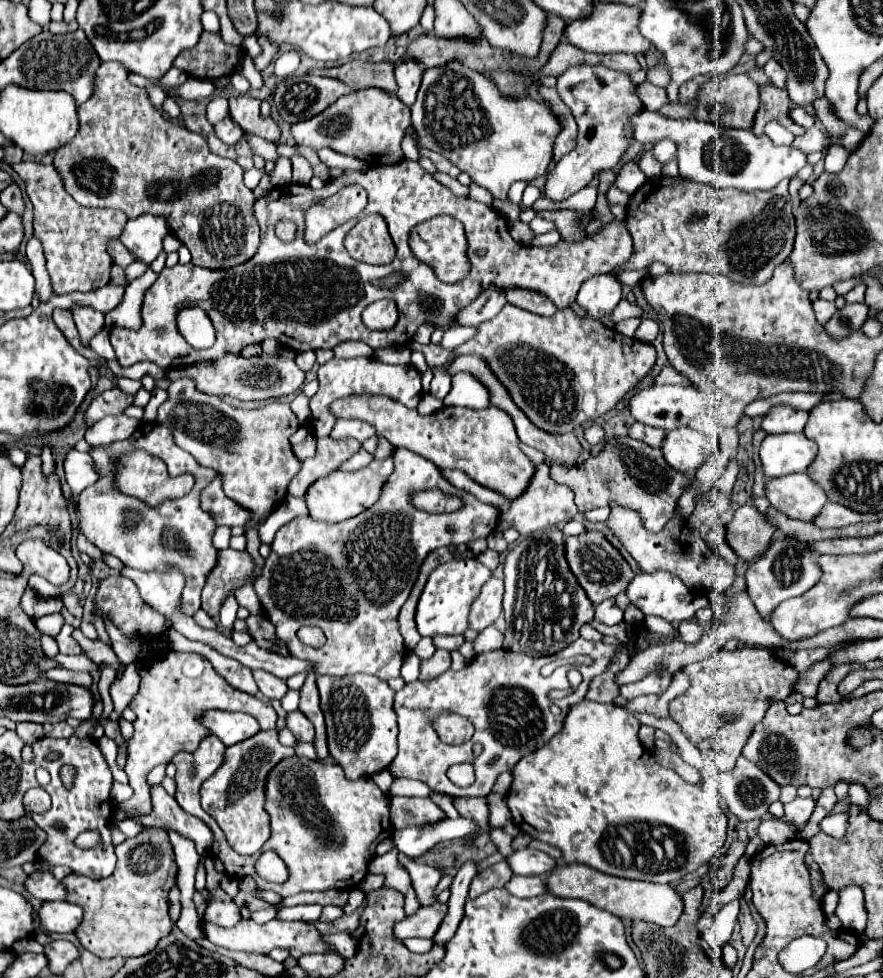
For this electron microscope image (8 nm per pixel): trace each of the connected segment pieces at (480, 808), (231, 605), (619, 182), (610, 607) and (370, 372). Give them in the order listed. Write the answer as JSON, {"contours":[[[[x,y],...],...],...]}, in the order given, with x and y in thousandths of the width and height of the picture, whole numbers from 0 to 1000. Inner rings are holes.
{"contours":[[[[515,815],[513,823],[520,829],[520,835],[529,835],[529,837],[540,842],[542,848],[536,852],[538,856],[554,852],[554,844],[552,844],[554,831],[552,831],[549,815]]],[[[259,608],[259,610],[257,610],[257,617],[253,617],[250,629],[248,629],[253,641],[257,641],[257,643],[264,641],[264,635],[266,635],[266,631],[268,631],[268,621],[271,621],[271,617],[268,617],[266,608]]],[[[710,165],[710,167],[706,167],[703,175],[699,177],[696,191],[712,197],[712,199],[717,199],[730,185],[733,185],[733,181],[721,171],[721,165]]],[[[687,612],[674,621],[674,633],[685,639],[699,639],[706,635],[706,625],[699,621],[696,612]]],[[[402,365],[402,367],[382,367],[366,371],[361,375],[361,400],[352,406],[352,435],[359,447],[368,447],[375,443],[381,428],[374,421],[373,414],[393,404],[418,402],[418,404],[441,404],[456,412],[463,418],[472,418],[477,410],[477,381],[463,373],[436,373],[425,365]]]]}

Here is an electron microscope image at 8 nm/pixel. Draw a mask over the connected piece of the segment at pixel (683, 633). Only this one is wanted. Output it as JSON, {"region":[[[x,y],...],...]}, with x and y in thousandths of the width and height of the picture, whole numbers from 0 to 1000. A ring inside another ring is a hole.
{"region":[[[787,635],[771,637],[767,645],[769,645],[771,655],[776,655],[776,657],[789,657],[789,653],[794,653],[794,649],[796,649],[796,641],[789,639]]]}

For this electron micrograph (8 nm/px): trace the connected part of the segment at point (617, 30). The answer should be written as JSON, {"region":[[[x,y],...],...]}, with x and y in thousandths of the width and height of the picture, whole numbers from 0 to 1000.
{"region":[[[674,1],[672,13],[667,17],[642,21],[638,40],[660,52],[667,52],[667,54],[717,54],[717,56],[724,56],[740,48],[721,32],[721,19],[724,19],[721,7]]]}

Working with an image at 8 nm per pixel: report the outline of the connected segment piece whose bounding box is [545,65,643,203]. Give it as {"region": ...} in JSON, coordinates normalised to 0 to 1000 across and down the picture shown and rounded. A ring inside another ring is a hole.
{"region":[[[651,66],[649,71],[642,71],[631,81],[631,95],[647,111],[656,128],[656,138],[653,150],[642,156],[619,179],[617,201],[626,208],[644,203],[649,197],[665,191],[681,173],[692,173],[701,167],[715,144],[710,124],[715,118],[726,116],[728,111],[726,103],[719,99],[719,85],[708,75],[687,71],[683,66]]]}

